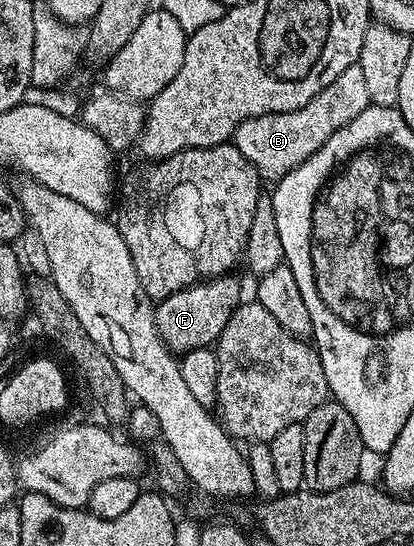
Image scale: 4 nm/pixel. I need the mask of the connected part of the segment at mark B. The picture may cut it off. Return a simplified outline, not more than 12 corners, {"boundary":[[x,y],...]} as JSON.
{"boundary":[[362,66],[289,112],[252,116],[236,149],[282,179],[372,104]]}

